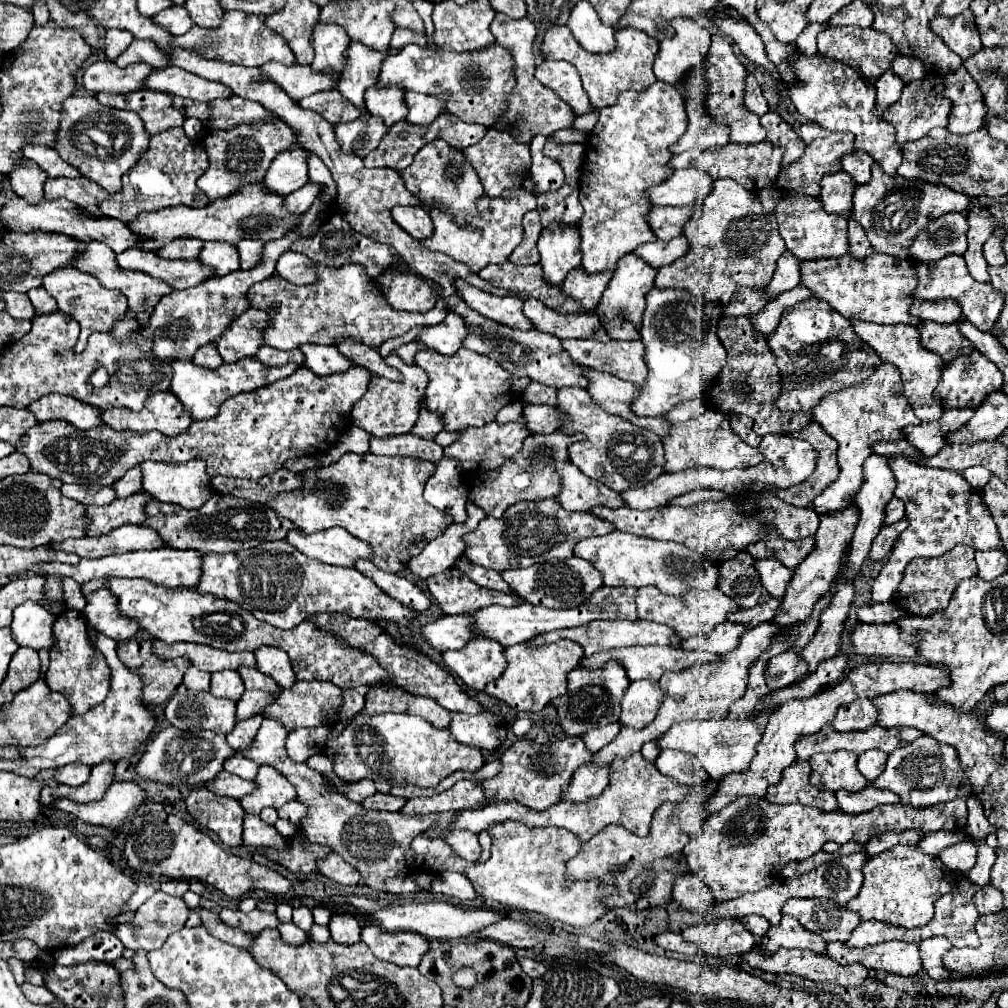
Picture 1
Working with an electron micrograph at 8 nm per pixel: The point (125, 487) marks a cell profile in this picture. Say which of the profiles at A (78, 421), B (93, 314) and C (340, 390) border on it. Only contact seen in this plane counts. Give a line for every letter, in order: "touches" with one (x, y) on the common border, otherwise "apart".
A: apart
B: apart
C: touches (124, 474)

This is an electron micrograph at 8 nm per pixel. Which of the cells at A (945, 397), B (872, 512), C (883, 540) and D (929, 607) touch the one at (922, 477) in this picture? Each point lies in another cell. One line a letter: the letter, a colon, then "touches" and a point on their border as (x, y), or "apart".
A: apart
B: touches (892, 475)
C: touches (896, 538)
D: touches (929, 556)

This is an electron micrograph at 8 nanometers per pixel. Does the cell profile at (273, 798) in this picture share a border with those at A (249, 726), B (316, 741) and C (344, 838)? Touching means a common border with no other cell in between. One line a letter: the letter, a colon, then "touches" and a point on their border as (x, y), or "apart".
A: apart
B: apart
C: touches (283, 776)

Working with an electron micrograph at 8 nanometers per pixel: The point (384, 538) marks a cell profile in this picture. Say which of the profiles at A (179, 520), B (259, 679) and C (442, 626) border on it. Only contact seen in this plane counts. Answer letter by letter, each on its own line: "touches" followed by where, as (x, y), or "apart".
A: touches (281, 516)
B: apart
C: apart

